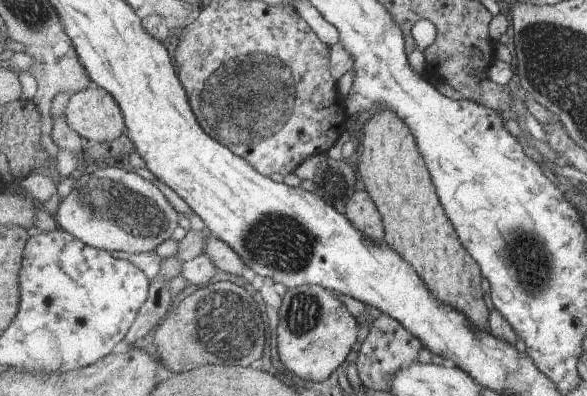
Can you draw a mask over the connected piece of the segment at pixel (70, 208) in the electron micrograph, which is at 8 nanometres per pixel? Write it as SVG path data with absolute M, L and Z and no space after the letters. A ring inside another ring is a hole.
M117 162L100 164L89 173L83 173L76 181L76 186L60 204L56 215L62 229L99 249L115 252L123 250L129 254L156 252L163 242L169 239L177 224L175 208L167 202L165 194L153 182L139 174L124 170Z

